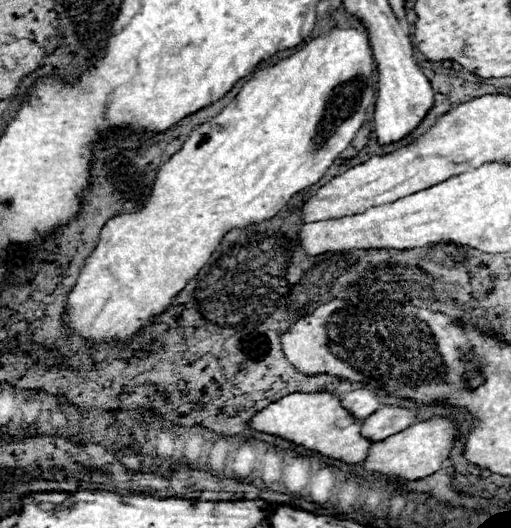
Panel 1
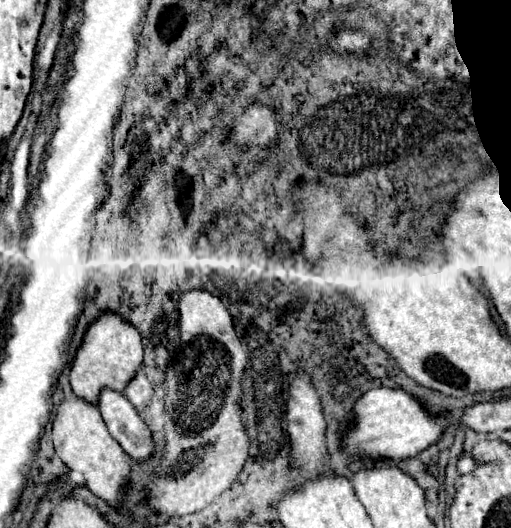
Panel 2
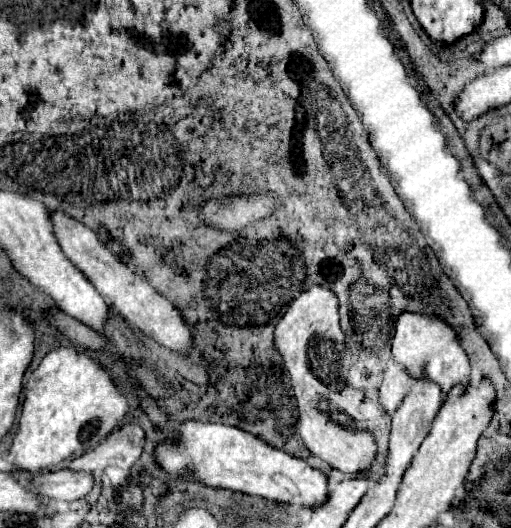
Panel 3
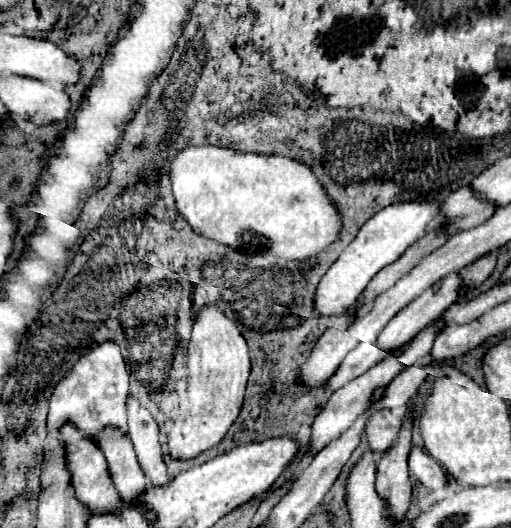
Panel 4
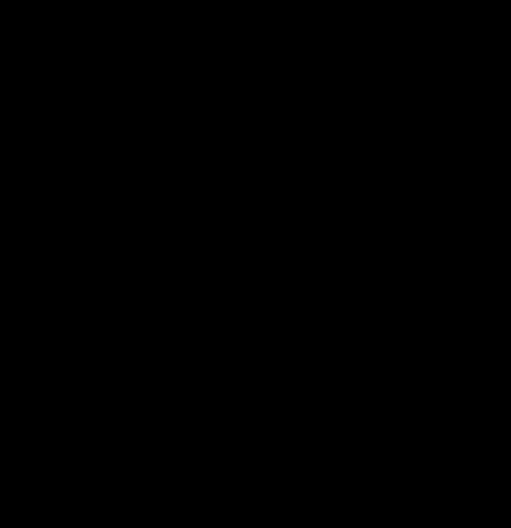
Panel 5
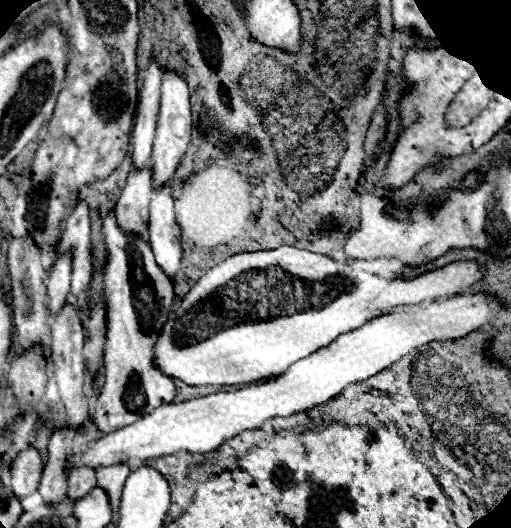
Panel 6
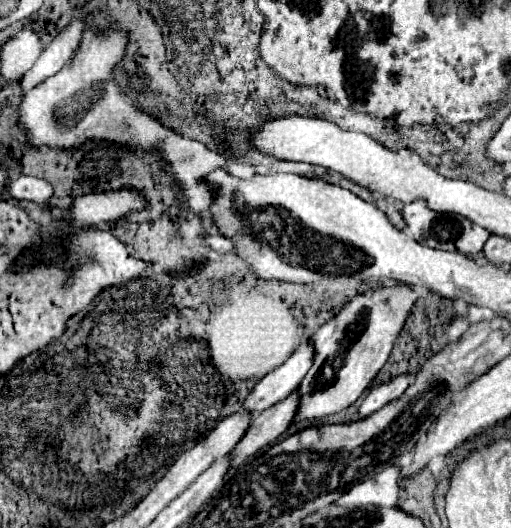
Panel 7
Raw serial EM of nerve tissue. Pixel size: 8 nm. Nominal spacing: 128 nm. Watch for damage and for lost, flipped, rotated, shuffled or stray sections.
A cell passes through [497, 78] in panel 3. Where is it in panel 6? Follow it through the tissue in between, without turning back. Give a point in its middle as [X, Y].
[256, 313]

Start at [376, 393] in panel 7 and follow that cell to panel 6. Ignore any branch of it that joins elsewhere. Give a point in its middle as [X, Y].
[58, 281]

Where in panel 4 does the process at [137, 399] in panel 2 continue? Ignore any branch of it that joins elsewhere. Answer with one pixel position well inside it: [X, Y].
[143, 431]

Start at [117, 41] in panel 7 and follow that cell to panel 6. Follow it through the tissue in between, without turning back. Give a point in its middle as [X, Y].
[497, 217]

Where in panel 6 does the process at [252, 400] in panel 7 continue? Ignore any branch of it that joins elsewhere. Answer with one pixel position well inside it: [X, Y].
[164, 237]

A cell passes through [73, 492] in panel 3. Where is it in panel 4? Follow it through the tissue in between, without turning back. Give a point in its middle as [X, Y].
[429, 473]

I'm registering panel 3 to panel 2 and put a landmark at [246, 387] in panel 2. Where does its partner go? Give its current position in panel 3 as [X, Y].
[301, 379]

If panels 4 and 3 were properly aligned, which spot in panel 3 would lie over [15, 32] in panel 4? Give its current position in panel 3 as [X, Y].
[486, 35]

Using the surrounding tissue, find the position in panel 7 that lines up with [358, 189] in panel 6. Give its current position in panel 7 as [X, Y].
[129, 256]

